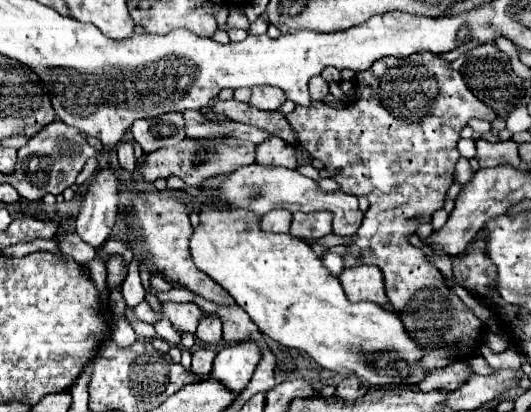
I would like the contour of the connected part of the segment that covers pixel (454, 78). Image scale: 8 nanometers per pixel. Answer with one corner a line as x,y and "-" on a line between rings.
415,52
415,56
407,56
407,60
379,60
379,64
373,64
367,72
357,72
353,86
355,94
359,96
341,110
331,108
325,102
311,100
307,108
295,106
295,110
287,114
287,122
297,132
299,146
323,162
327,174
339,184
339,188
345,194
355,194
357,198
363,196
369,200
369,210
361,228
357,230
353,248
349,248
347,256
343,258
345,268
361,264
373,264
381,268
385,276
387,298
409,336
425,352
445,348
453,350
459,360
469,360
479,348
479,342
483,342
483,322
461,302
455,292
445,286
443,274
421,250
409,244
409,236
415,234
419,224
430,223
435,210
443,208
445,192
453,184
455,162
461,158
457,152
461,130
471,118
495,120
497,116
471,94
463,82
461,72
455,72
451,62
447,62
441,54

